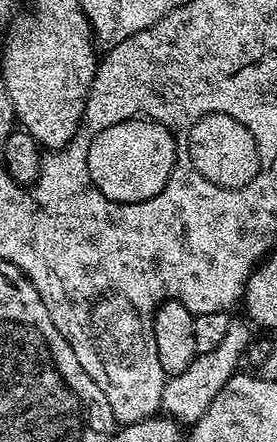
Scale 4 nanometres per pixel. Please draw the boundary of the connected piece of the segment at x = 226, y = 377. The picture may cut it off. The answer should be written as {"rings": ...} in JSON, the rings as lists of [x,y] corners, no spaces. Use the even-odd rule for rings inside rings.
{"rings":[[[231,320],[227,336],[220,345],[209,353],[198,354],[188,369],[167,378],[164,393],[161,394],[161,410],[169,418],[184,425],[193,425],[207,412],[208,406],[216,399],[216,394],[237,372],[238,361],[250,343],[251,326],[245,320],[242,321]]]}

